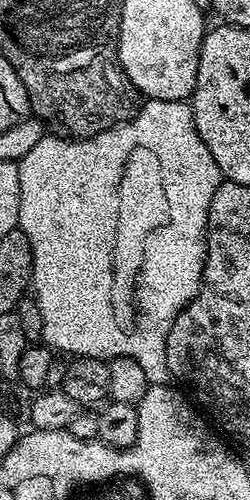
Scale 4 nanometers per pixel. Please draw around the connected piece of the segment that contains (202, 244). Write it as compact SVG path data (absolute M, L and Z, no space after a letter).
M145 99L144 105L139 105L138 111L133 115L132 119L124 121L122 124L115 124L113 128L107 128L105 132L98 132L94 136L84 136L80 138L68 138L72 140L63 140L60 136L52 136L52 134L46 134L38 142L38 146L34 146L34 150L30 150L30 154L23 156L18 161L18 167L20 170L20 222L18 225L19 231L26 234L26 238L30 242L32 247L32 283L31 287L36 288L34 293L34 299L36 305L40 307L40 313L42 314L42 330L40 335L43 343L47 347L55 350L60 354L67 354L69 357L75 358L78 356L89 356L90 358L98 358L99 360L107 361L113 356L125 356L126 358L134 358L138 365L142 366L145 370L146 378L149 385L153 384L167 384L170 377L168 374L168 367L166 366L166 338L170 334L172 324L178 318L178 314L184 309L192 299L198 294L200 289L200 279L204 273L204 254L206 251L206 245L208 242L208 211L210 210L210 202L214 198L214 190L218 190L218 186L222 182L220 174L220 168L214 162L214 154L210 154L206 150L206 142L202 142L202 138L196 132L194 126L194 118L192 117L192 105L191 103L183 100L150 100Z

